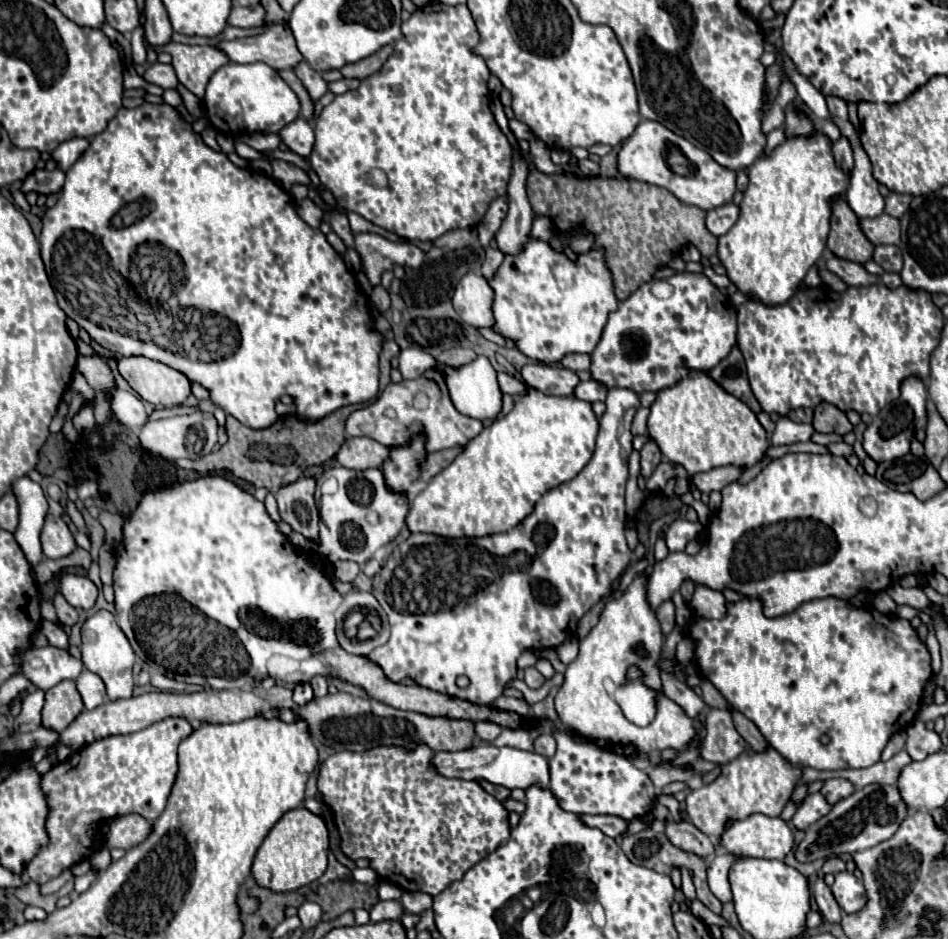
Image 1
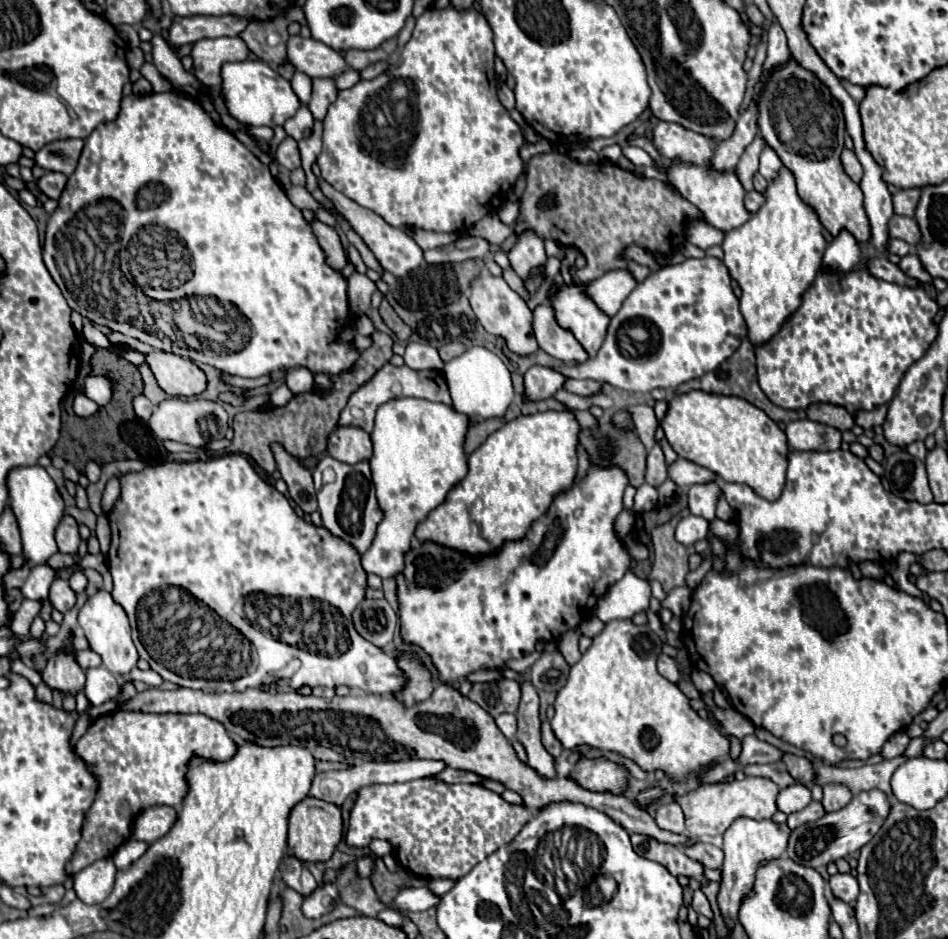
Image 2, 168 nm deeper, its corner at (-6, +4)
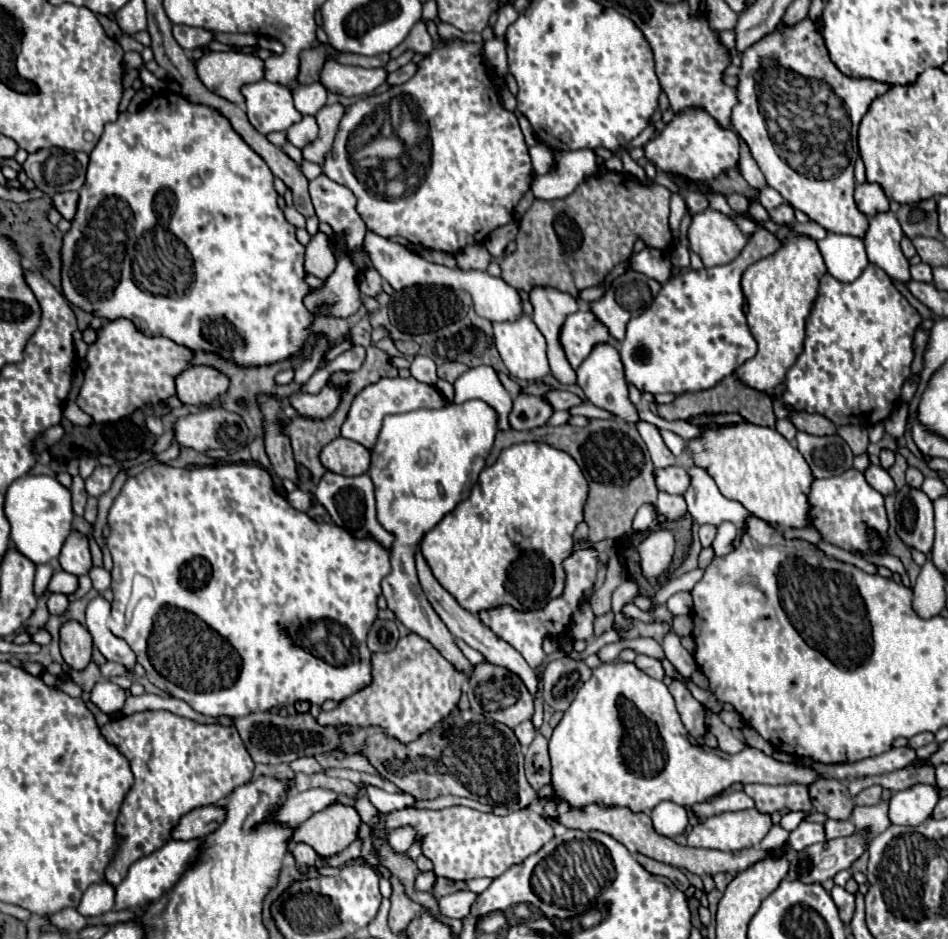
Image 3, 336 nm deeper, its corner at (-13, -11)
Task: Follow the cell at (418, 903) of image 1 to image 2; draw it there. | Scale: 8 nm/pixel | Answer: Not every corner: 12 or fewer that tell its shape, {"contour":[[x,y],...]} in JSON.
{"contour":[[437,878],[429,882],[429,888],[437,894],[447,894],[457,880]]}

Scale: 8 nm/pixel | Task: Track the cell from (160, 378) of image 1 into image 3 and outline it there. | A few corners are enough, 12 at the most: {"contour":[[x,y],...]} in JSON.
{"contour":[[188,367],[176,377],[186,405],[210,405],[228,379],[210,367]]}

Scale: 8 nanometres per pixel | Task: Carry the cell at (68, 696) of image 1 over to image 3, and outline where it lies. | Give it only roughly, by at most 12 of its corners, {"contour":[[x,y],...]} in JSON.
{"contour":[[76,621],[60,629],[64,663],[84,671],[92,661],[92,637]]}

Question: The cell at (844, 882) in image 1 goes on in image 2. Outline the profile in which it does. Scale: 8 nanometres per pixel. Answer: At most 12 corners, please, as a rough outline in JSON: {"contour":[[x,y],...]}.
{"contour":[[851,874],[831,876],[833,896],[853,904],[859,894]]}

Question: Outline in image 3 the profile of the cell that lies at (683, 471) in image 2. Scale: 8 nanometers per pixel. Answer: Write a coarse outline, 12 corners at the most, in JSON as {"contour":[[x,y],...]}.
{"contour":[[678,465],[656,469],[656,485],[684,495],[688,471]]}

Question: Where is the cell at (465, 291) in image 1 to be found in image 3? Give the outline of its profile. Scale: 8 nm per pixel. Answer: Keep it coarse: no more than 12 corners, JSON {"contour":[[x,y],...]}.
{"contour":[[526,313],[492,323],[494,345],[514,379],[550,371],[546,339]]}

